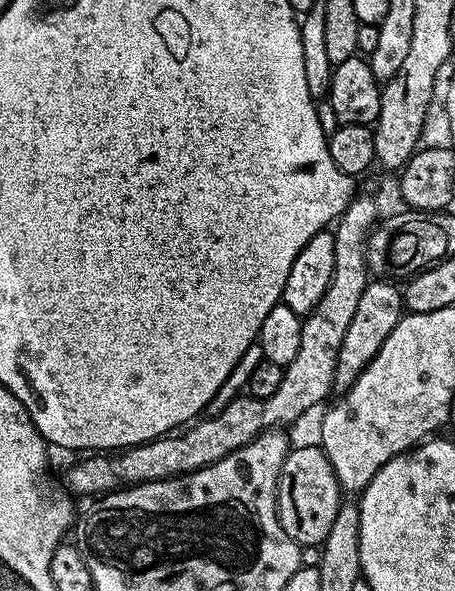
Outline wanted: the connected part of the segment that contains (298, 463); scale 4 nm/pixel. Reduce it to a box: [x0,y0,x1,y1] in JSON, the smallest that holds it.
[275,444,341,546]

